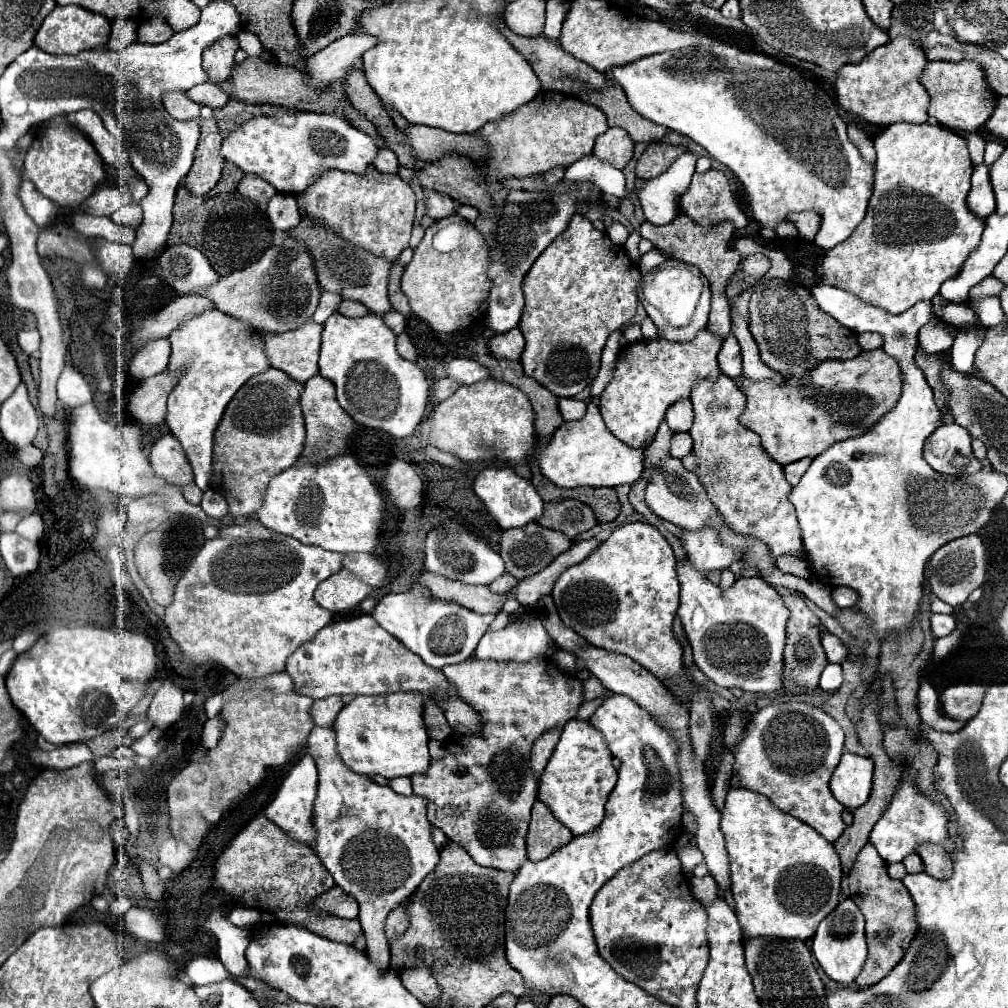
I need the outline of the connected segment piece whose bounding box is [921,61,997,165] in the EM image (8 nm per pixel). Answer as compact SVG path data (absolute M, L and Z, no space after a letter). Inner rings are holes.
M931 61L921 77L921 83L931 97L929 115L933 119L937 119L941 125L965 135L969 153L971 153L971 161L975 165L983 163L983 153L985 153L985 139L979 131L985 125L985 121L993 115L993 109L997 103L997 95L993 95L985 87L983 77L985 75L983 75L981 67L977 67L977 63L969 63L969 61L965 61L965 63Z

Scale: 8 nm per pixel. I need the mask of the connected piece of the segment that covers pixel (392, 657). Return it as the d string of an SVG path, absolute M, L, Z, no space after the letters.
M371 615L329 623L315 639L289 657L285 671L291 675L295 691L313 699L331 695L389 695L397 691L419 691L425 695L431 691L445 691L459 697L457 689L441 671L425 665L423 659L403 647L401 641L397 643L397 639L379 627Z

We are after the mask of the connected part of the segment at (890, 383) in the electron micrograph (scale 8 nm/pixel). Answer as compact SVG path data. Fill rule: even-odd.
M883 349L863 351L861 355L849 361L825 361L817 369L813 369L807 377L789 377L785 387L777 387L769 381L751 381L751 379L737 379L737 385L747 395L747 409L741 417L741 423L755 431L761 437L763 449L779 463L789 465L793 461L805 457L817 457L821 451L831 447L837 441L863 435L869 431L885 413L889 413L899 397L901 397L901 369L897 361L885 355Z

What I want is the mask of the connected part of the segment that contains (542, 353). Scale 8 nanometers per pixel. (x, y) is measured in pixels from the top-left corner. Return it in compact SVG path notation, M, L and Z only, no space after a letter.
M575 215L525 277L525 311L519 323L527 341L521 357L525 375L557 397L575 397L591 385L607 337L635 315L639 281L641 273L625 249L615 247L587 217Z

